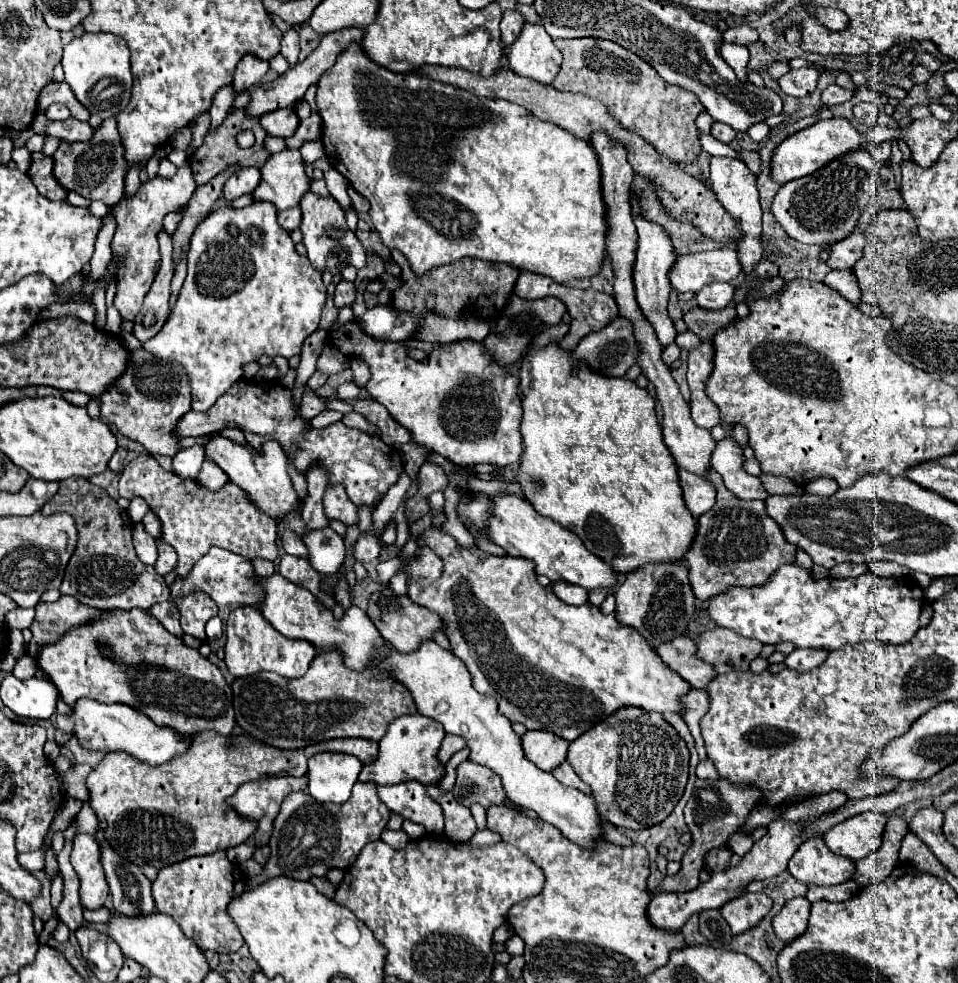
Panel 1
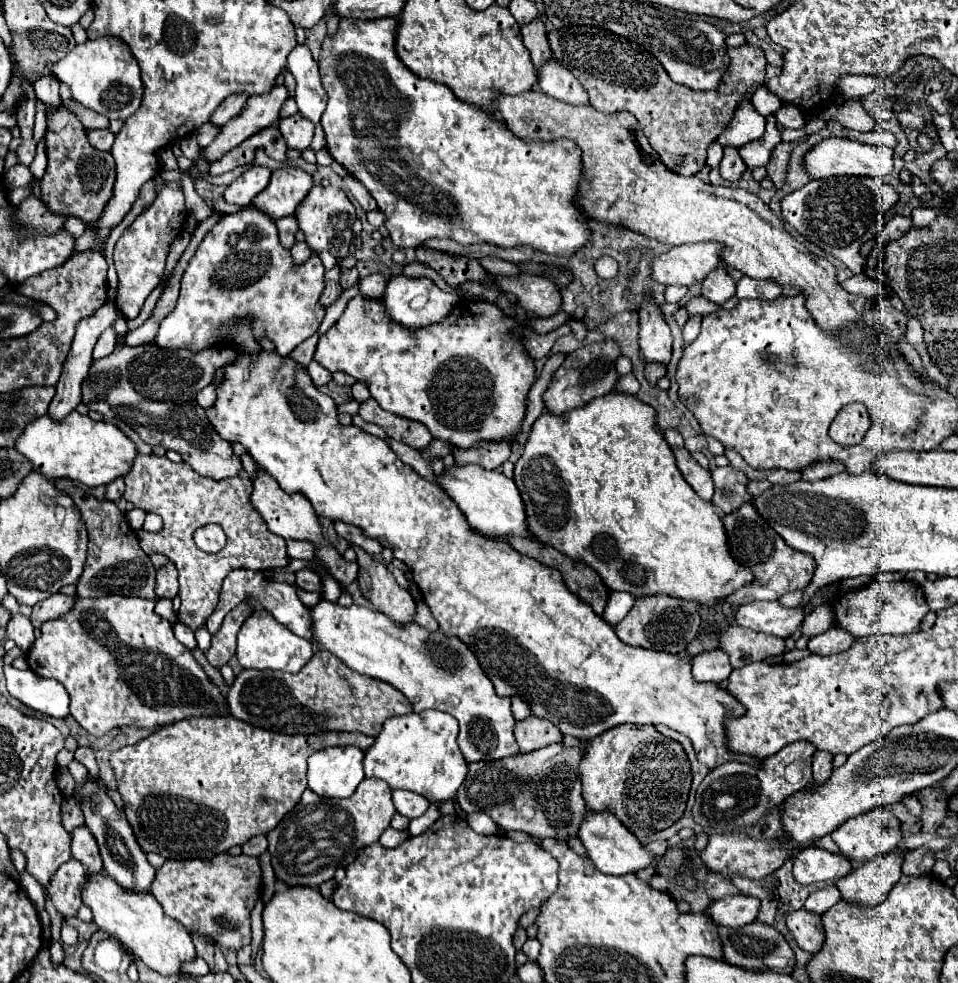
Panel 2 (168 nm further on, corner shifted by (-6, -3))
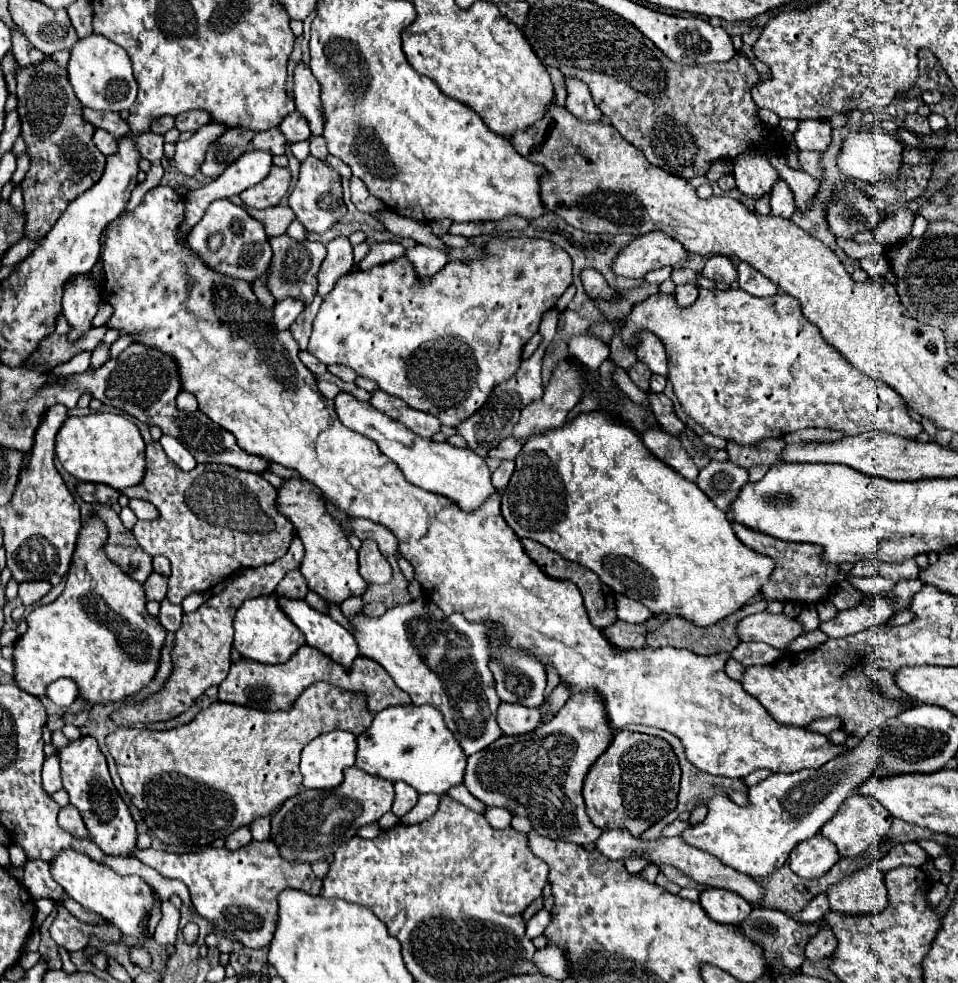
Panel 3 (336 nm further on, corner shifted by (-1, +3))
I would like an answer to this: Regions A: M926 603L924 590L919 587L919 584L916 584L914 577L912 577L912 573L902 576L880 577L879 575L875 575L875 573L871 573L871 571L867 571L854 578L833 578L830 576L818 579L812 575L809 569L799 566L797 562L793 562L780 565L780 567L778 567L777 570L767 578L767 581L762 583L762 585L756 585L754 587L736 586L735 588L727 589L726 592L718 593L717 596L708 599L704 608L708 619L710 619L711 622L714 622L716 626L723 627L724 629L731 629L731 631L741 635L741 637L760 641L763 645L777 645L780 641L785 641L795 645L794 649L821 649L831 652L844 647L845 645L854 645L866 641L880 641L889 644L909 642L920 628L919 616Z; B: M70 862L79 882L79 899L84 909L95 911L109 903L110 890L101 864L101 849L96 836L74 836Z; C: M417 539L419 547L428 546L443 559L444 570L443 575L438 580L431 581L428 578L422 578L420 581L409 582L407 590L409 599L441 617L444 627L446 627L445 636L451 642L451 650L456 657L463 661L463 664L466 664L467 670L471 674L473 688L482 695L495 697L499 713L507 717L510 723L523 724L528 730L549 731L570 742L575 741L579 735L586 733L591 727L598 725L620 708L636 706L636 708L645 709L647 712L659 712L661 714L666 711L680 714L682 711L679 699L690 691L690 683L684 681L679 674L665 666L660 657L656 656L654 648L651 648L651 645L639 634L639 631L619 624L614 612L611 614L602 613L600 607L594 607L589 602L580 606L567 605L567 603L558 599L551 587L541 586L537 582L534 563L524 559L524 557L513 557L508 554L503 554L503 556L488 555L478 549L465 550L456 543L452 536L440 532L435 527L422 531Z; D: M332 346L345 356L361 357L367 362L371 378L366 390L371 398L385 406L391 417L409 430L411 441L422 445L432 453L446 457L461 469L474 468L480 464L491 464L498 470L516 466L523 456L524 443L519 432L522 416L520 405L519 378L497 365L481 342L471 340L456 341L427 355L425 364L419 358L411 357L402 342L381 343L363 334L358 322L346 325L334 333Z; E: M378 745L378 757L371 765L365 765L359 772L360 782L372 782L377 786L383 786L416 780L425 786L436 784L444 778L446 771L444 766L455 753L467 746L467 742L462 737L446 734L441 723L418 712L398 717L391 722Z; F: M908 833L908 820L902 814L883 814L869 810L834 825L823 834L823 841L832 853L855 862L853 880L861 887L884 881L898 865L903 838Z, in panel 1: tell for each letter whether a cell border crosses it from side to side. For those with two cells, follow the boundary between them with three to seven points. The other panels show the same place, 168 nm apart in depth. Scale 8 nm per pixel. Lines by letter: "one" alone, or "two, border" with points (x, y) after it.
A: one
B: one
C: one
D: one
E: two, border (446, 734), (439, 741), (438, 751), (435, 754), (443, 766)
F: two, border (888, 815), (880, 844), (872, 852), (855, 862)

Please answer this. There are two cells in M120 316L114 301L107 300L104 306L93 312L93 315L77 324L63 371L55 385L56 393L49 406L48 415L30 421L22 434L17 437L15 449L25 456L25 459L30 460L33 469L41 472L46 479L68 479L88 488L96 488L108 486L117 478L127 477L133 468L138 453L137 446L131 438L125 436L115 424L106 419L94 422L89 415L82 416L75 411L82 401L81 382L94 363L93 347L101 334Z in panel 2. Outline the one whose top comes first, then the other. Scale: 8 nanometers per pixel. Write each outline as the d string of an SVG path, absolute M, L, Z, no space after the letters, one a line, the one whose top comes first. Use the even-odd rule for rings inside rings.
M107 300L104 306L101 306L101 308L93 312L93 315L82 319L80 323L77 324L77 329L73 335L73 341L71 341L71 347L65 360L63 371L61 371L60 378L57 385L55 385L55 397L53 397L48 409L48 415L53 417L53 420L64 420L65 417L71 414L71 412L74 412L77 405L81 403L81 382L86 378L91 365L94 363L94 358L92 357L93 347L97 339L101 337L101 334L103 334L107 328L111 327L120 316L120 312L118 312L117 305L114 301Z
M77 411L60 421L53 420L49 415L30 421L17 437L14 447L46 479L68 479L88 488L108 486L117 478L127 477L138 455L133 440L115 424L106 419L94 422L89 415L82 416Z

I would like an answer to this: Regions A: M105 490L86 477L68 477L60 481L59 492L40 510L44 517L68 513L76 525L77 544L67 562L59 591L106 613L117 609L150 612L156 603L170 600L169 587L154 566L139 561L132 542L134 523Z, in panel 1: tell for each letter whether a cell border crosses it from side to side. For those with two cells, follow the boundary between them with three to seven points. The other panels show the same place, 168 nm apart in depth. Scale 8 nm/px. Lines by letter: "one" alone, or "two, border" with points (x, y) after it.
A: one

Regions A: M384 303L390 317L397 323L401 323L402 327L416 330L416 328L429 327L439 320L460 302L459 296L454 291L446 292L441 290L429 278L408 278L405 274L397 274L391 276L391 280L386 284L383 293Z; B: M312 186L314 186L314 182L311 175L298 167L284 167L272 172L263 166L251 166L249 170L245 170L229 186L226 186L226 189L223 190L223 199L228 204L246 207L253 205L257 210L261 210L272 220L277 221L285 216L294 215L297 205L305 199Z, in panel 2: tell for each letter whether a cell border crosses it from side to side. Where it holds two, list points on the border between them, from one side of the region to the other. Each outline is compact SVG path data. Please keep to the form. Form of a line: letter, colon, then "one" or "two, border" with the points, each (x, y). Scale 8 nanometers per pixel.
A: one
B: two, border (272, 172), (266, 185), (251, 201), (252, 204)

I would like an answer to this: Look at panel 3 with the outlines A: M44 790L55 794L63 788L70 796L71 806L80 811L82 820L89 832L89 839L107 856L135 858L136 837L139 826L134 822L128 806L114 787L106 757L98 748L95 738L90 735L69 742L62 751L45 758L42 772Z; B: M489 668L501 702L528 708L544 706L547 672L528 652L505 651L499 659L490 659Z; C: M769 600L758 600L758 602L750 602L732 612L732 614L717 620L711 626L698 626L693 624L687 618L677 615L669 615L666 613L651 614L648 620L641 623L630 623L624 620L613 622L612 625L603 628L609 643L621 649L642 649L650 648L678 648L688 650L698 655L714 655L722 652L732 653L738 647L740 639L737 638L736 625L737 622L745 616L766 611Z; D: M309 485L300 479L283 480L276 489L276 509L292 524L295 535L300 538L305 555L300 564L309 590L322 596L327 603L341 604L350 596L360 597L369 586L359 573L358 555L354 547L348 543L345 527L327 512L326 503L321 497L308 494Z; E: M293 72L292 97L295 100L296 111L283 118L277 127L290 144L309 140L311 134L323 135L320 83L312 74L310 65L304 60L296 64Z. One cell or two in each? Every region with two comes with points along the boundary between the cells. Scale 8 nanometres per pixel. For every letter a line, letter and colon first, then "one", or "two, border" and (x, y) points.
A: two, border (57, 752), (61, 770), (63, 787)
B: one
C: two, border (671, 617), (668, 617), (663, 622), (659, 630), (651, 632), (646, 637), (647, 646)
D: one
E: two, border (296, 111), (305, 119), (311, 133)

